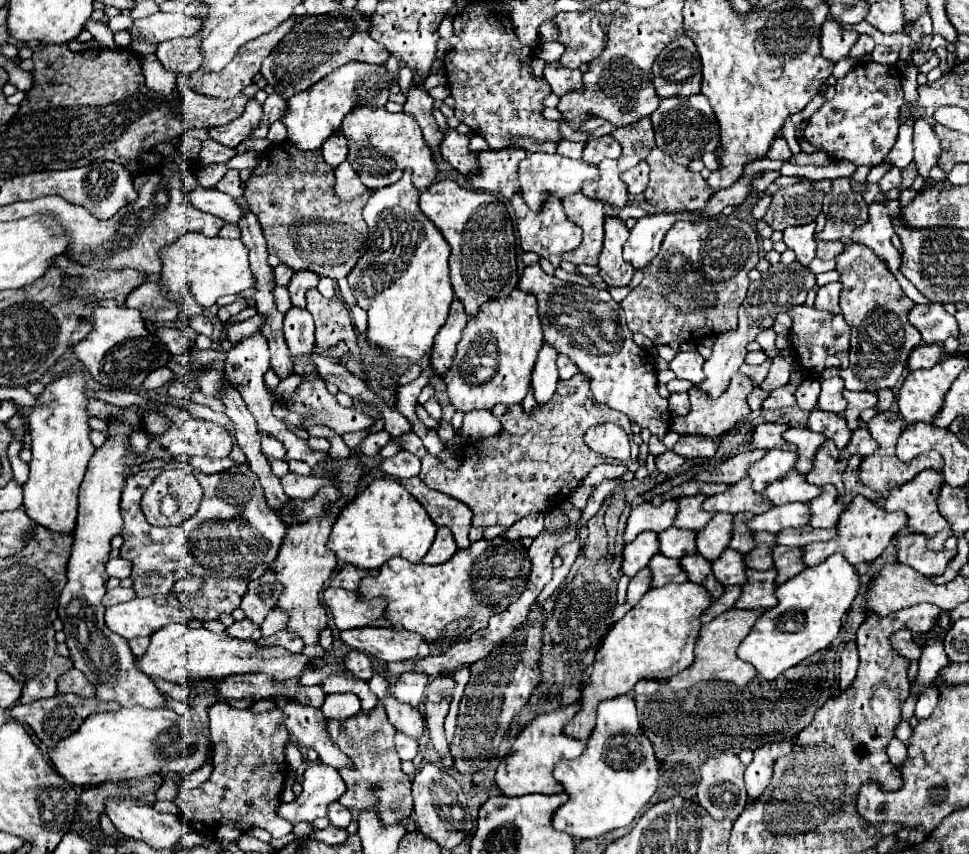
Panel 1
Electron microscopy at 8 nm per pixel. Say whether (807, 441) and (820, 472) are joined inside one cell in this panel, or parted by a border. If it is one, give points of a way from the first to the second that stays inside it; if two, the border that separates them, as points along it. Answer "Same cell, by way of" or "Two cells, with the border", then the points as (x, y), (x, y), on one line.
Two cells, with the border (804, 475), (807, 474), (807, 471), (810, 471), (814, 456), (816, 455), (818, 448), (827, 439)

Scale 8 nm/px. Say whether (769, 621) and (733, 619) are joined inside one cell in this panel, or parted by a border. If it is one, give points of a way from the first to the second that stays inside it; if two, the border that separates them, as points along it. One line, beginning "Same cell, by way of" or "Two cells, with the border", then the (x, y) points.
Two cells, with the border (757, 675), (754, 666), (738, 658), (737, 649), (740, 647), (742, 640), (746, 638), (754, 627), (760, 614), (765, 612), (765, 609)

